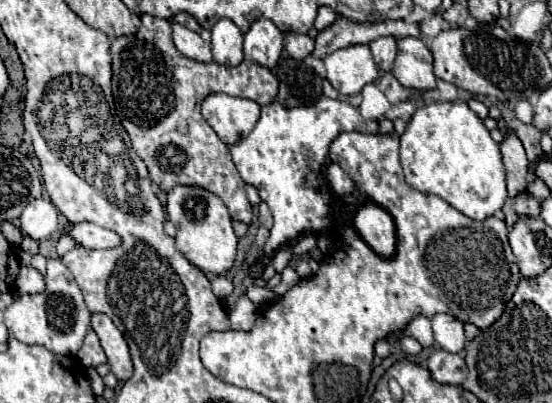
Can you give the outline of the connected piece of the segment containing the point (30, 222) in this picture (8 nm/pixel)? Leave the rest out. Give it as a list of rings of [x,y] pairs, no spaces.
[[[49,198],[33,200],[25,206],[19,218],[21,230],[25,236],[33,240],[49,238],[57,230],[57,216],[59,216],[59,210],[51,204]]]

